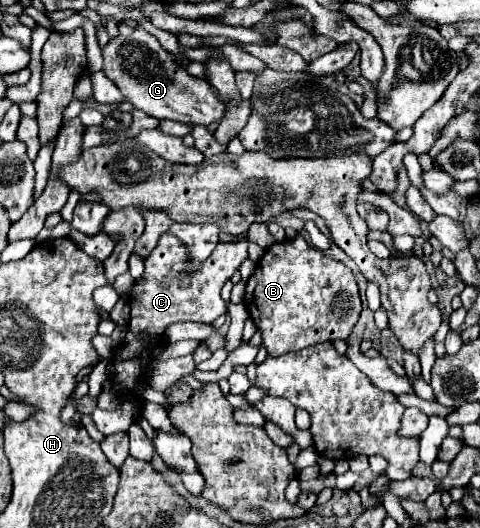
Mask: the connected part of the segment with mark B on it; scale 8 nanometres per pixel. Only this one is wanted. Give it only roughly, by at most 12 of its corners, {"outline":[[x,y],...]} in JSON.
{"outline":[[302,235],[266,249],[244,305],[270,357],[346,339],[350,269]]}

